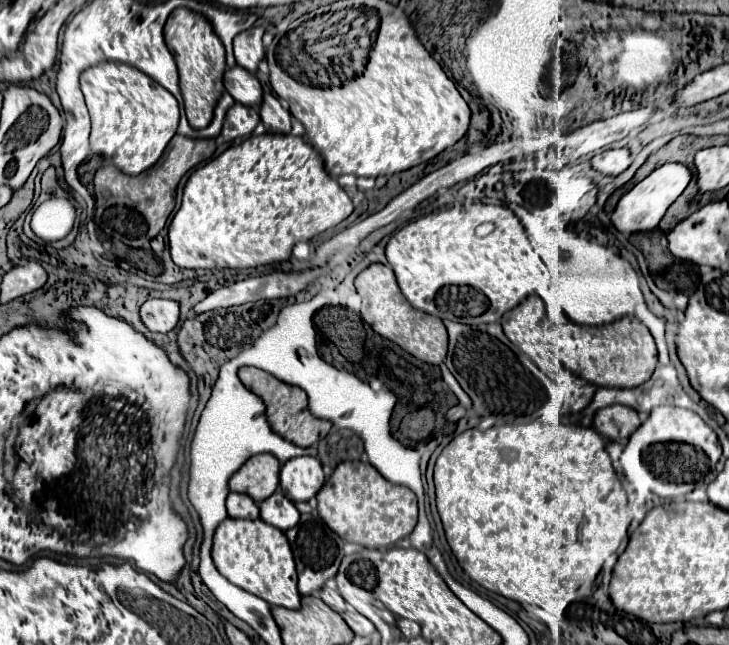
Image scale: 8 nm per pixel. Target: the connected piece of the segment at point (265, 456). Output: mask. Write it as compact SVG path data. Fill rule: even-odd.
M260 453L250 457L232 477L230 491L248 493L256 503L270 497L278 487L280 461L270 453Z

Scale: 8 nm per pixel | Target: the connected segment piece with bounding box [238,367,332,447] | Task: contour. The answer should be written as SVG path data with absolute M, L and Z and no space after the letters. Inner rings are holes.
M240 367L238 369L238 379L242 381L242 385L246 389L250 389L254 395L258 395L264 401L264 405L266 405L266 419L268 419L272 431L278 433L280 437L292 441L294 445L298 445L298 447L310 447L310 445L318 443L320 439L324 439L328 435L328 431L332 429L330 421L316 419L308 411L308 399L302 393L302 389L286 385L286 383L278 381L276 377L268 375L262 369L256 369L256 367Z

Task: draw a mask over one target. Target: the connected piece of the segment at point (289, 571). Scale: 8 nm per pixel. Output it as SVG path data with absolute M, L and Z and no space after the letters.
M224 519L212 539L212 561L216 569L234 585L248 593L254 593L268 601L270 605L298 609L298 575L294 567L294 555L286 541L284 531L264 523L262 519Z

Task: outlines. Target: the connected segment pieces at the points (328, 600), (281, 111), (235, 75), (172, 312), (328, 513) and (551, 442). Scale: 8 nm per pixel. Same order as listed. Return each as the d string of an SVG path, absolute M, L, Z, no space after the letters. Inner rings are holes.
M322 587L322 591L320 591L320 599L322 599L330 609L334 609L334 611L340 613L340 615L346 611L346 601L340 597L340 593L338 593L336 589Z
M270 93L264 95L260 119L262 119L266 131L270 131L270 133L290 133L290 113Z
M238 65L224 73L224 87L242 105L252 107L252 105L260 105L262 101L262 87L258 79Z
M150 299L140 307L140 319L152 333L168 333L178 323L180 307L170 299Z
M362 461L340 463L326 479L316 499L320 517L334 529L334 533L338 533L338 537L349 542L350 550L354 550L354 543L370 549L392 545L408 537L418 521L416 495L408 487L392 485L374 467Z
M532 421L528 425L502 425L502 427L490 427L486 431L480 429L468 429L464 433L460 433L458 437L454 437L438 455L436 465L434 465L434 485L436 485L436 507L444 525L444 533L446 533L446 541L452 549L452 553L456 555L460 567L464 569L464 573L476 581L478 585L482 585L484 589L498 593L506 599L514 599L518 603L530 603L530 605L538 605L542 609L552 607L554 603L558 603L564 595L578 591L578 589L588 589L598 571L602 569L604 561L616 553L620 541L628 535L628 525L630 525L630 517L628 517L628 505L626 505L626 493L622 489L620 479L616 477L616 471L610 463L610 457L604 449L604 441L602 437L590 429L590 427L580 427L580 425L548 425L548 423L540 423L540 421Z

